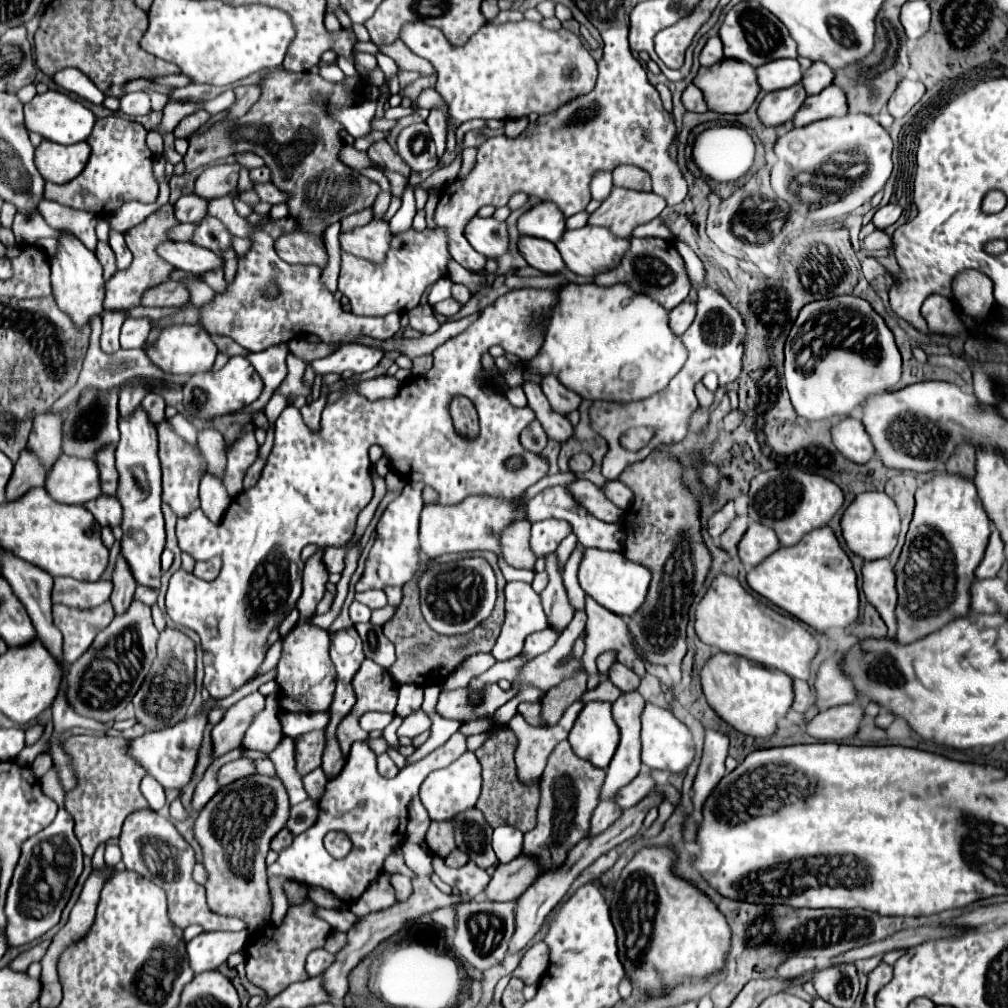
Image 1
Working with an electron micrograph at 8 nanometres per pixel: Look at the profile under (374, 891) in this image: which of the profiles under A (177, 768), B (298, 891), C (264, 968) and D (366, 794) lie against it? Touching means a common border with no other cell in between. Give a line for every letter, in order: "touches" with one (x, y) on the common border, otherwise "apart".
A: apart
B: apart
C: apart
D: touches (365, 889)

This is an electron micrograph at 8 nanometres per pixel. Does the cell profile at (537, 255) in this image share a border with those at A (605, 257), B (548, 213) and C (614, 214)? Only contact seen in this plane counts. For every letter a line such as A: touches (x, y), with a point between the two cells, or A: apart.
A: touches (561, 255)
B: touches (539, 238)
C: apart

